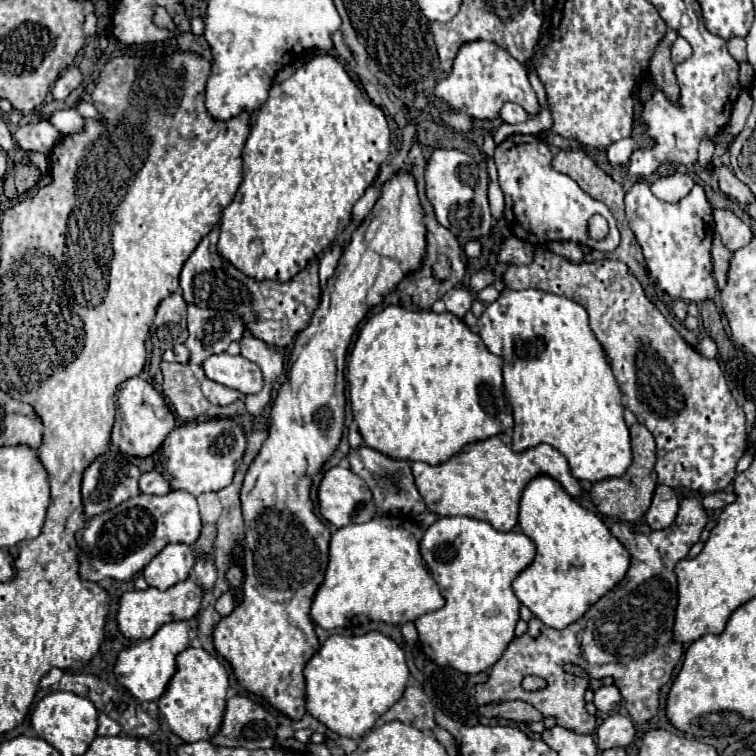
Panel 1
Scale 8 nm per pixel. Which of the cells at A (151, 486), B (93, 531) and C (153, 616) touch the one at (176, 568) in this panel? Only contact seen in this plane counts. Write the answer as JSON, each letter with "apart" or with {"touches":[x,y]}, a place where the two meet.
{"A":"apart","B":{"touches":[162,549]},"C":{"touches":[170,586]}}

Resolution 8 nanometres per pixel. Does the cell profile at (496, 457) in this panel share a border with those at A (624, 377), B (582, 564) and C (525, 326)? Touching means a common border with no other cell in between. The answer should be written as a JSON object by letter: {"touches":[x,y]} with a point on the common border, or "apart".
{"A":"apart","B":{"touches":[535,477]},"C":{"touches":[552,447]}}

